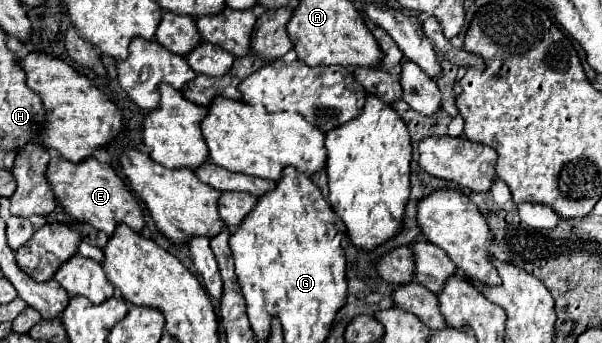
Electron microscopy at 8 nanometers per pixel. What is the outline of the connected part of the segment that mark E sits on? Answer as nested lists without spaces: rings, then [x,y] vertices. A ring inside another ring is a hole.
[[[55,158],[47,166],[47,174],[55,198],[63,204],[65,212],[75,220],[87,222],[93,228],[105,232],[107,236],[113,236],[119,224],[127,224],[135,232],[141,232],[145,228],[145,216],[137,196],[129,192],[123,178],[117,176],[117,172],[109,164],[101,164],[95,158],[89,158],[81,164],[71,164],[63,158]]]

